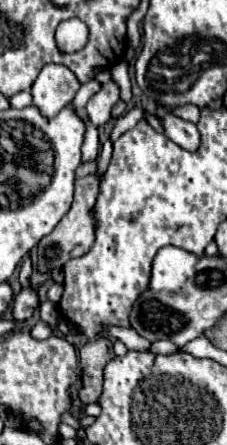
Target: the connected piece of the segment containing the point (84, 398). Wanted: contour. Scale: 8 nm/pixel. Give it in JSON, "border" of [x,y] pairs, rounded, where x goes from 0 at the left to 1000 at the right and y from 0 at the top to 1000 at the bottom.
{"border":[[[423,760],[352,782],[361,822],[361,872],[344,894],[370,912],[432,903],[449,881],[449,831],[476,809],[502,804],[493,769],[476,760]]]}

